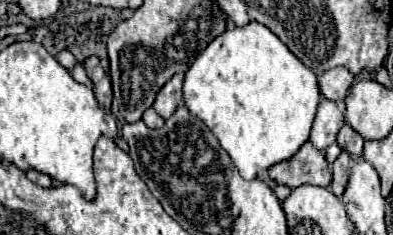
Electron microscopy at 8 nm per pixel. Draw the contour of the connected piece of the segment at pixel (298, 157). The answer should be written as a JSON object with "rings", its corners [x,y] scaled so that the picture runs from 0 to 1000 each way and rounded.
{"rings":[[[776,604],[751,664],[735,681],[705,689],[679,723],[684,757],[705,783],[725,783],[735,800],[756,800],[771,783],[796,791],[837,791],[842,783],[842,706],[827,664],[796,630],[791,604]]]}

